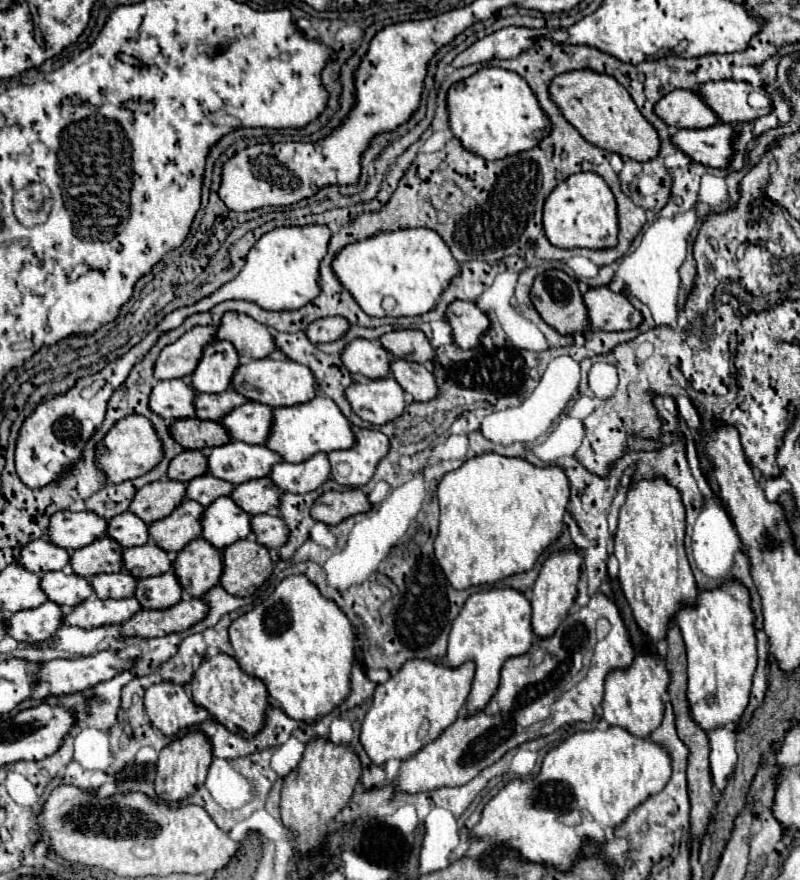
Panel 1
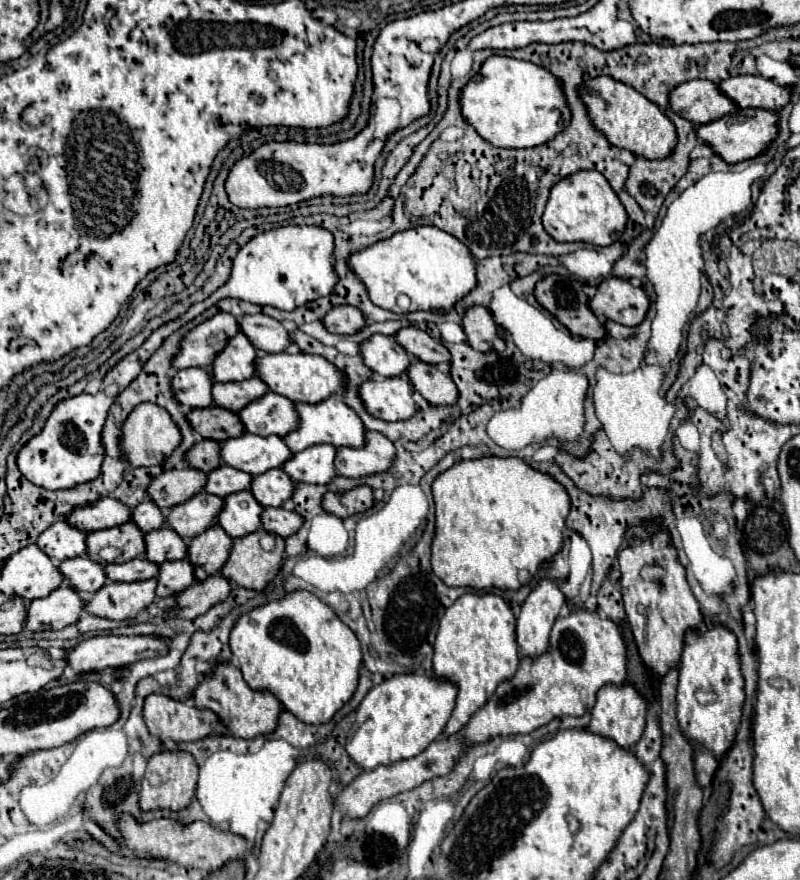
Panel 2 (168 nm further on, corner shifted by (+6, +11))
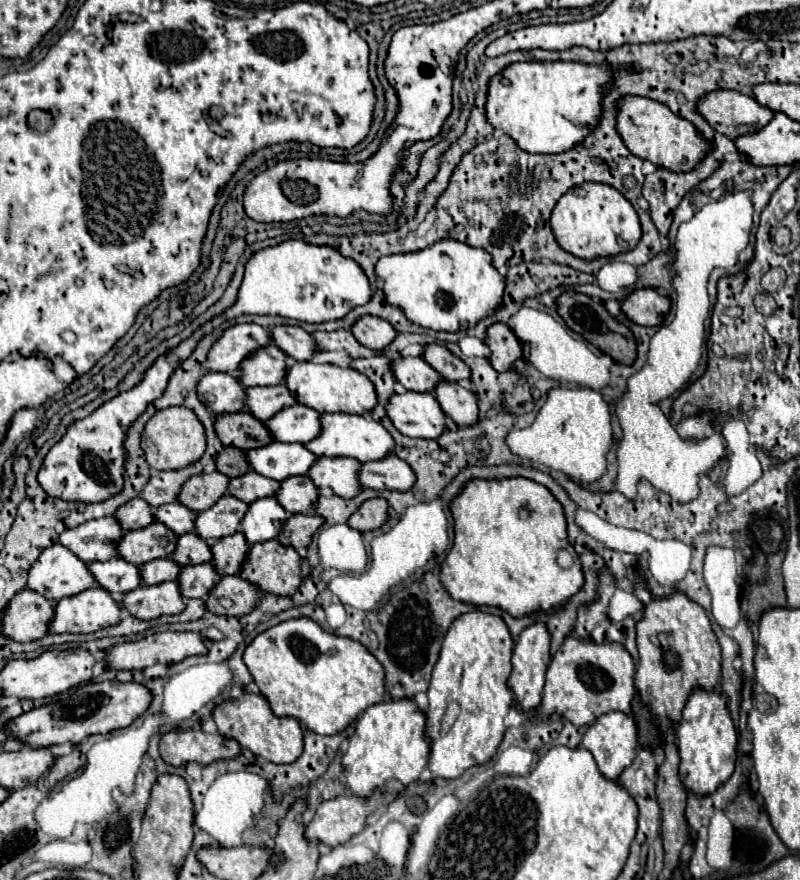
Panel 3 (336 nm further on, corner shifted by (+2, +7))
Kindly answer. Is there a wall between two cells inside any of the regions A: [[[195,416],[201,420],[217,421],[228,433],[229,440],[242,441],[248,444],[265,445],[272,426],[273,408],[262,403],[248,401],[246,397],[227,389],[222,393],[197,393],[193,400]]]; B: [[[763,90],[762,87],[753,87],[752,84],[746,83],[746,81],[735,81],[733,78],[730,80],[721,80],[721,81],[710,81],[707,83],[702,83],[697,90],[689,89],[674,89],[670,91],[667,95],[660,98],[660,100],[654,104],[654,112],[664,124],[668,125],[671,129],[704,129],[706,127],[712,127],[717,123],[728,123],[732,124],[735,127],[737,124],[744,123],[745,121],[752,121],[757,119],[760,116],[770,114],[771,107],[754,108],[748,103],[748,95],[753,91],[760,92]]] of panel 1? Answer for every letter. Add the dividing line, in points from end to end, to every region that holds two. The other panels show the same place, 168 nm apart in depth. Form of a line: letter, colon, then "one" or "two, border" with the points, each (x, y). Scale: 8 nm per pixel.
A: two, border (247, 402), (232, 408), (218, 421)
B: two, border (696, 91), (707, 106), (719, 121)

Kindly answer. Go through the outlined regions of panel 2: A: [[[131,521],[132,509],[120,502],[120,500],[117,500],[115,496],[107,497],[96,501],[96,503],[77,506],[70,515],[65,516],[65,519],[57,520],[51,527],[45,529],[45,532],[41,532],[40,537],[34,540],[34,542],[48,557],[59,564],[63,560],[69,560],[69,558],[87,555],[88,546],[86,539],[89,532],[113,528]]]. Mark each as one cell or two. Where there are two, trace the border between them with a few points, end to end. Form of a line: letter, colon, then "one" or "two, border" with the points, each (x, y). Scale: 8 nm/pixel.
A: two, border (64, 519), (76, 525), (88, 533)

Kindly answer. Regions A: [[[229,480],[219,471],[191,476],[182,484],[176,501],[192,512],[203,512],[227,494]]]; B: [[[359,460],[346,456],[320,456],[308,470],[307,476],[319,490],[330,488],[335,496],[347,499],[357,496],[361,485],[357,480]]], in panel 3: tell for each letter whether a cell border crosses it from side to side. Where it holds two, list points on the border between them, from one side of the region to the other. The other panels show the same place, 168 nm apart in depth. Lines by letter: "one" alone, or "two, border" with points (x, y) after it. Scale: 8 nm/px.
A: one
B: one

